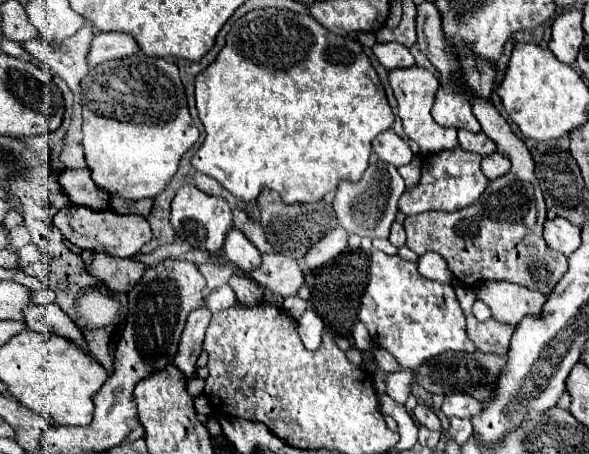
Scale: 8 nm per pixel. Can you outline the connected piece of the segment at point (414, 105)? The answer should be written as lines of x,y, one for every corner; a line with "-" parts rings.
417,65
409,67
409,69
393,69
389,73
389,83
391,83
393,93
397,97
397,103
399,103
399,117
403,121
405,135
419,145
423,155
453,149
457,145
457,129
455,127
441,127
431,117
431,107
433,107
435,93
439,87
439,79
431,71
417,67

